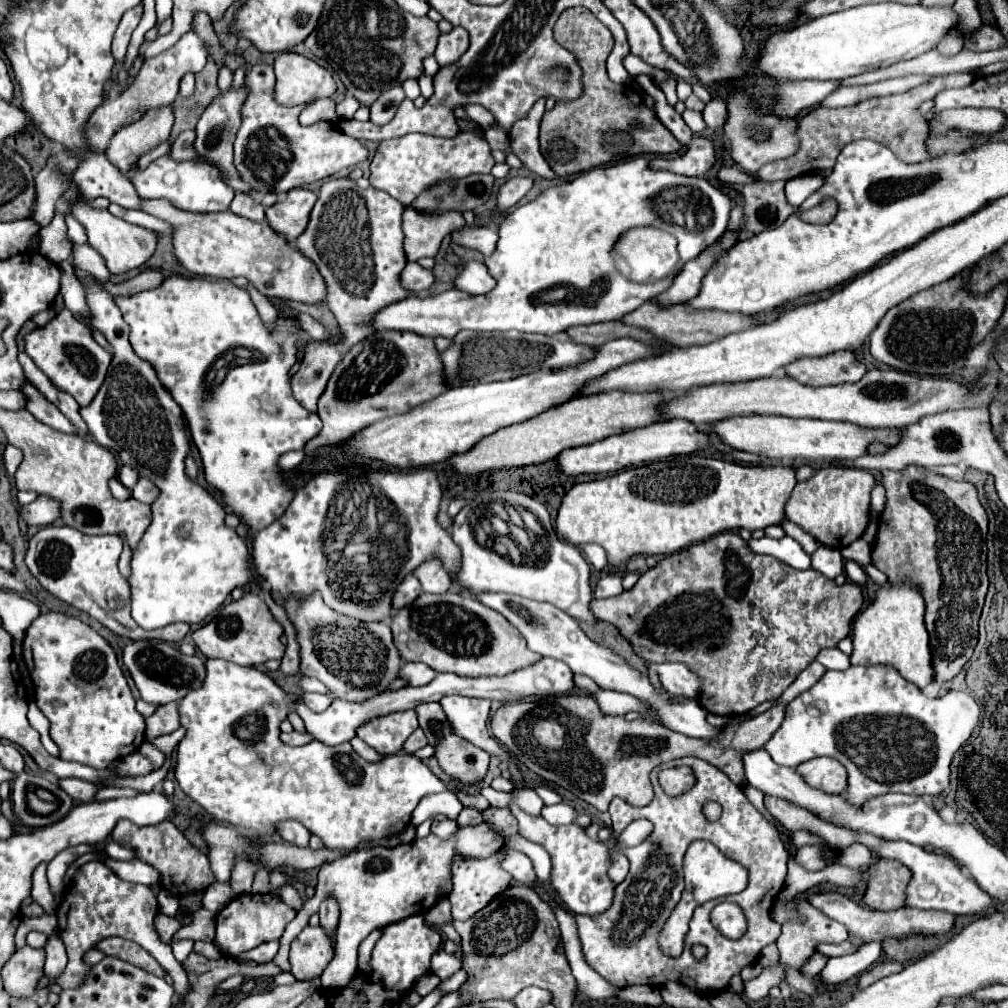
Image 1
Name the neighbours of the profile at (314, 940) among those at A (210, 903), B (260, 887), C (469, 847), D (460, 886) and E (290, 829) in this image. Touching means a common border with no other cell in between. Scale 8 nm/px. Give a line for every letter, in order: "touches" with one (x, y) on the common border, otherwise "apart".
A: apart
B: apart
C: touches (290, 945)
D: apart
E: apart

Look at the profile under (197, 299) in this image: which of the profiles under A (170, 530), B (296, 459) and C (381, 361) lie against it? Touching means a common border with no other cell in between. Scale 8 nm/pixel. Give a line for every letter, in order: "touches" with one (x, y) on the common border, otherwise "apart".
A: touches (149, 363)
B: touches (282, 454)
C: touches (319, 430)

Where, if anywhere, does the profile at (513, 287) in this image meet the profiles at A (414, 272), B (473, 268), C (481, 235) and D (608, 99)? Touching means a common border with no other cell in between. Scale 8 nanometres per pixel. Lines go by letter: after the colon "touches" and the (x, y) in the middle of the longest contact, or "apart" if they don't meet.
A: touches (418, 294)
B: touches (482, 293)
C: touches (495, 244)
D: touches (615, 161)

